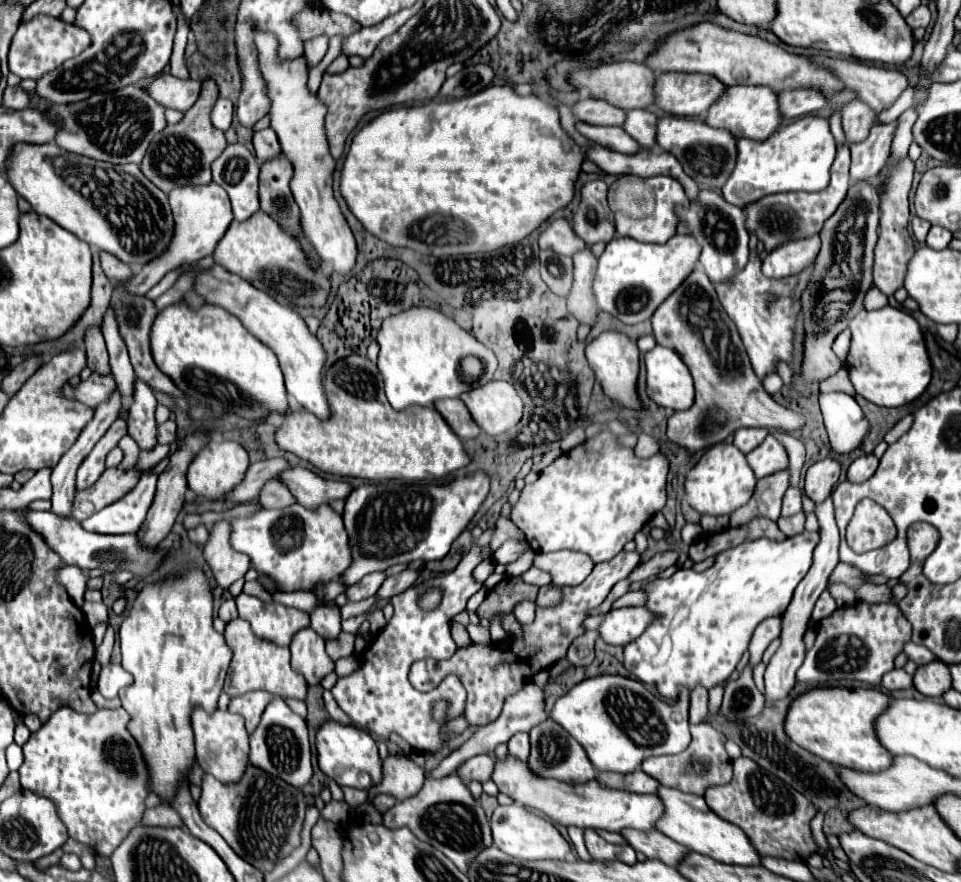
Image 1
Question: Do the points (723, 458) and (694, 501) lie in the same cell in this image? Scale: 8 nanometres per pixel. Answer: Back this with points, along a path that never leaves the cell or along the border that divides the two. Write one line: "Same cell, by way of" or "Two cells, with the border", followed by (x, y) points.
Same cell, by way of (710, 487), (696, 493)

